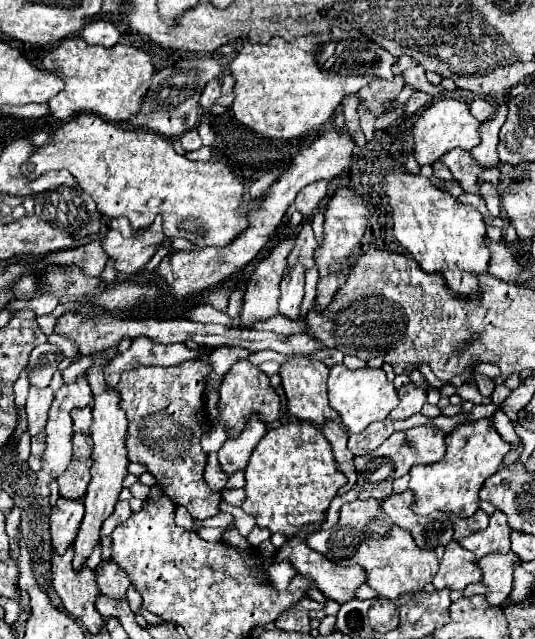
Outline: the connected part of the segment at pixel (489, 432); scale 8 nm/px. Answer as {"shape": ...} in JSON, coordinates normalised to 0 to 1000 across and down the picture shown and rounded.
{"shape":[[[916,654],[871,657],[834,682],[834,710],[826,720],[766,736],[766,767],[774,770],[774,801],[800,808],[811,798],[882,808],[897,795],[893,767],[905,751],[938,729],[938,717],[957,704],[957,695],[938,689]]]}

